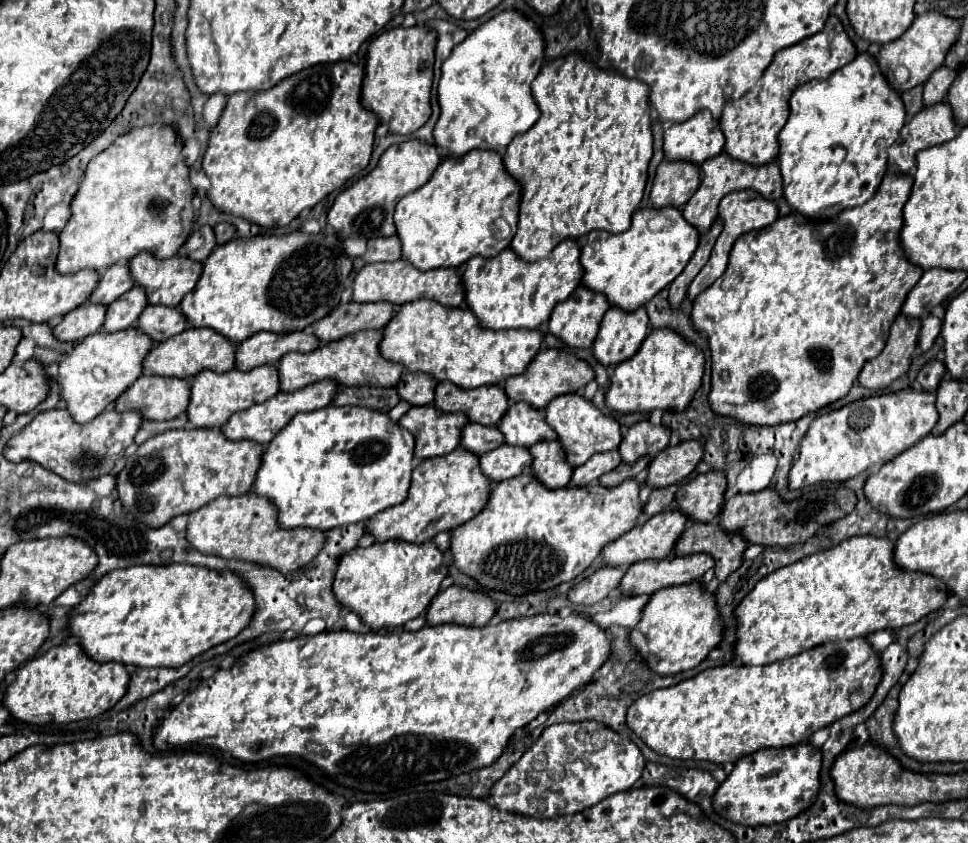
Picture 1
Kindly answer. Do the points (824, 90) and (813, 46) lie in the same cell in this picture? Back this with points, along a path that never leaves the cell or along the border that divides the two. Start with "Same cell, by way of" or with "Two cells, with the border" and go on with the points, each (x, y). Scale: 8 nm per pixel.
Two cells, with the border (796, 90), (800, 88), (800, 85), (808, 84), (810, 81), (827, 79), (832, 76), (832, 73), (844, 68), (844, 65), (846, 65)

